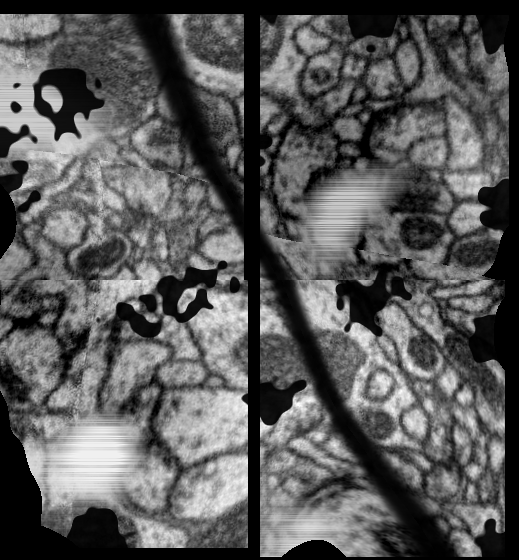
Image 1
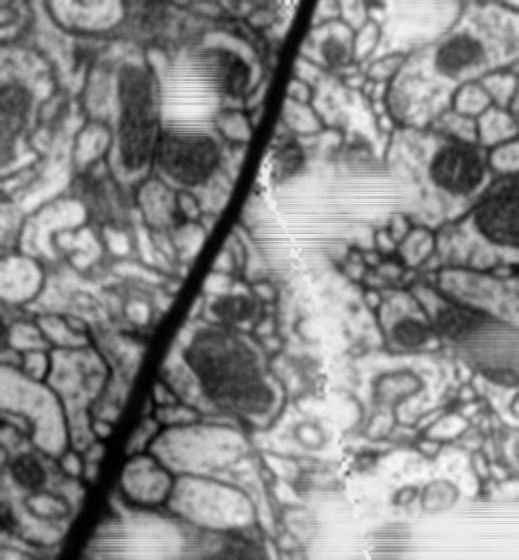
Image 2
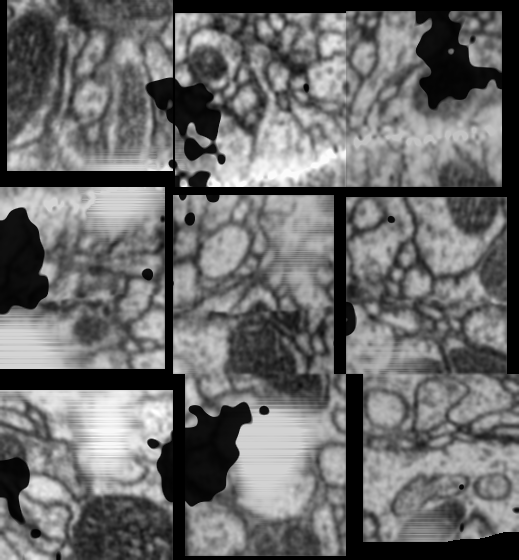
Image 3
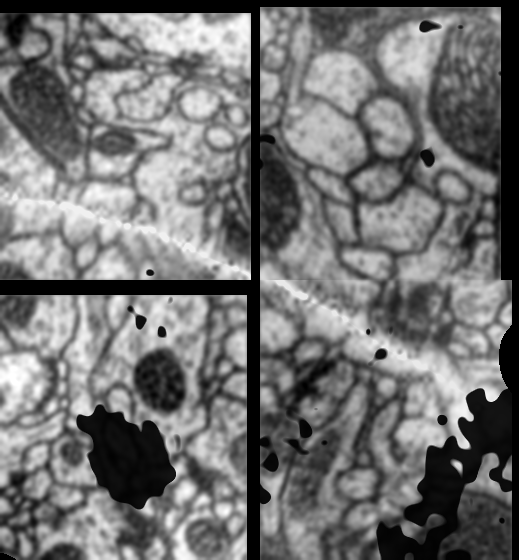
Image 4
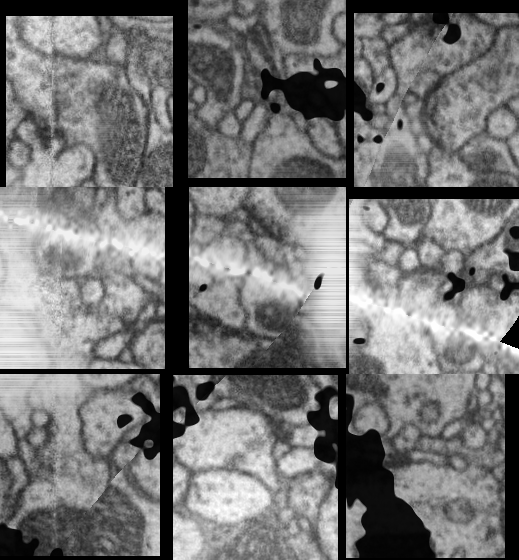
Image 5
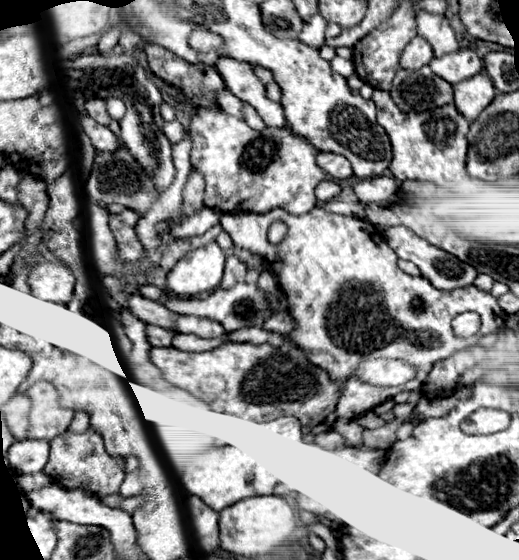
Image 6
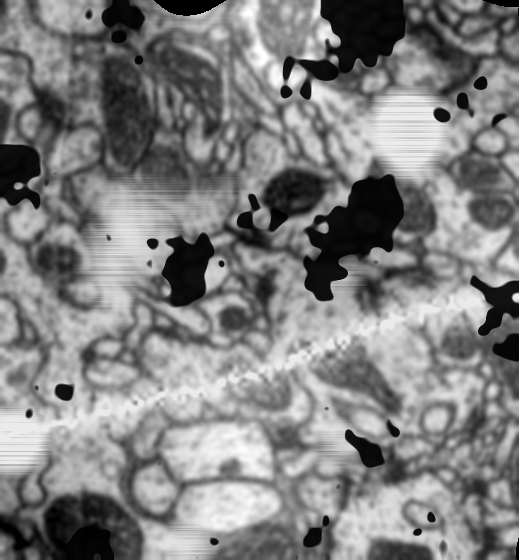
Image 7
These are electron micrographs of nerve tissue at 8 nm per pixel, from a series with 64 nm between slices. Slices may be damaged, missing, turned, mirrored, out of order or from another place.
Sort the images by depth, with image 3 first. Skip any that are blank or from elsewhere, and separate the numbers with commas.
3, 4, 2, 5, 7, 6, 1

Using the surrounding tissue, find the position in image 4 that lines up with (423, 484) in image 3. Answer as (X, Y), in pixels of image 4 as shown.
(200, 23)

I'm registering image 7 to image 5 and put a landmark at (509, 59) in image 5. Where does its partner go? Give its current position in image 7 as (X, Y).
(494, 84)

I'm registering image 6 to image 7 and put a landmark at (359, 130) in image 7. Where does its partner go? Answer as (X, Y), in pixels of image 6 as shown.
(312, 81)

